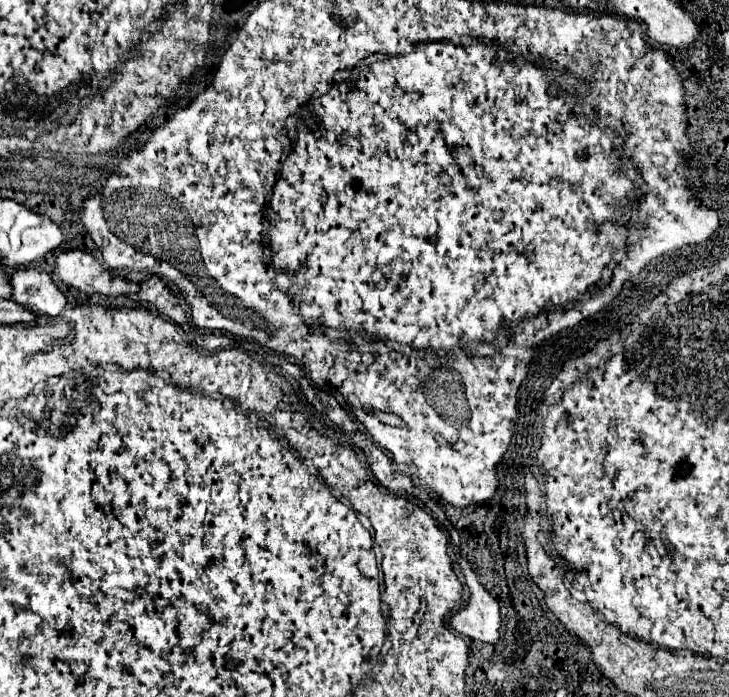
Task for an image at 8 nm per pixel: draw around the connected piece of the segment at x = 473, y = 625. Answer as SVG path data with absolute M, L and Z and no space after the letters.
M466 558L458 559L466 586L470 590L468 604L460 608L452 618L450 626L472 640L482 640L496 644L500 638L500 608L498 602L484 590L484 586L478 582L478 576L470 568L470 562Z

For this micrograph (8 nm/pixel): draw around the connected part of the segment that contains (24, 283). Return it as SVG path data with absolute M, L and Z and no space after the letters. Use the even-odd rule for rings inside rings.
M34 268L10 274L12 300L36 316L58 316L66 306L66 296L46 272Z

